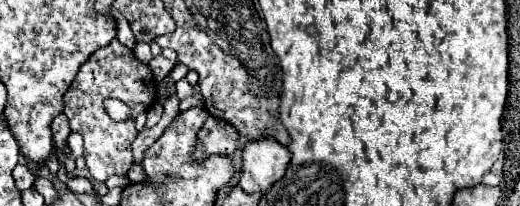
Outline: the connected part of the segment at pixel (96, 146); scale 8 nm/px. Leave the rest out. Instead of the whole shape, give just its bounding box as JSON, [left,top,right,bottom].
[64,38,156,182]

